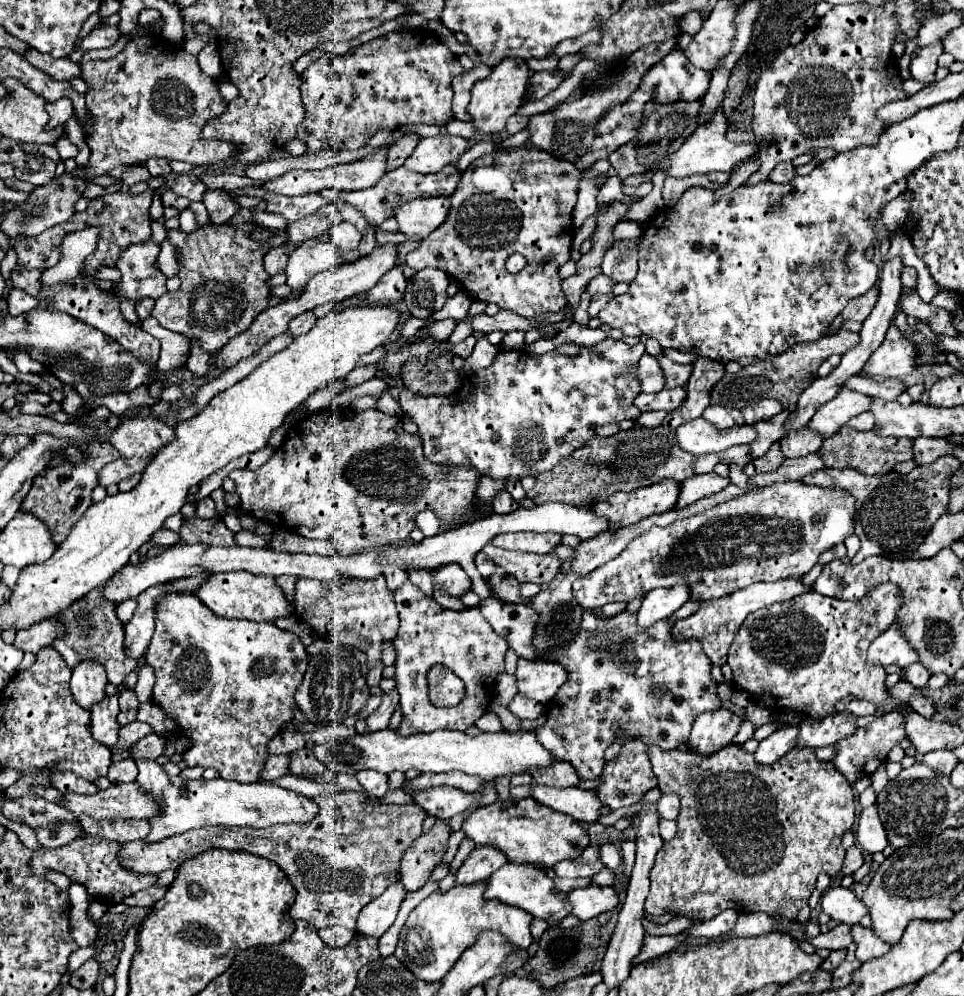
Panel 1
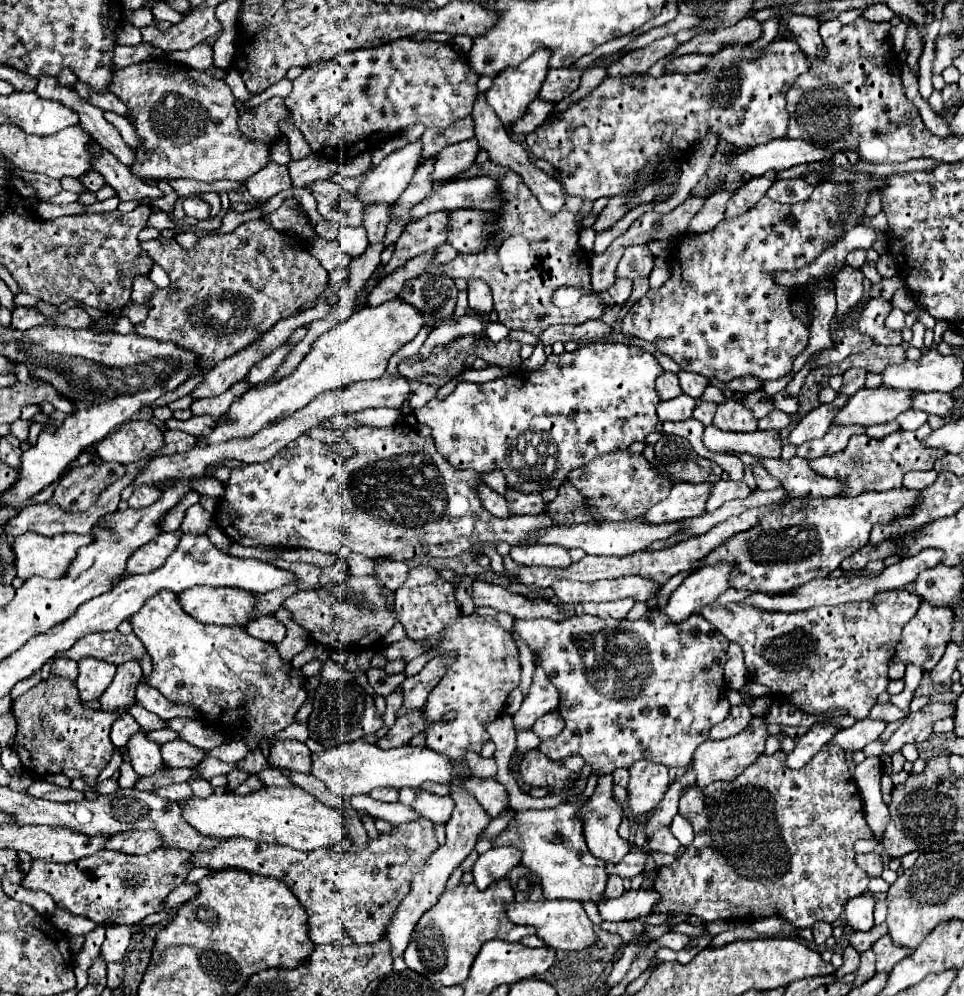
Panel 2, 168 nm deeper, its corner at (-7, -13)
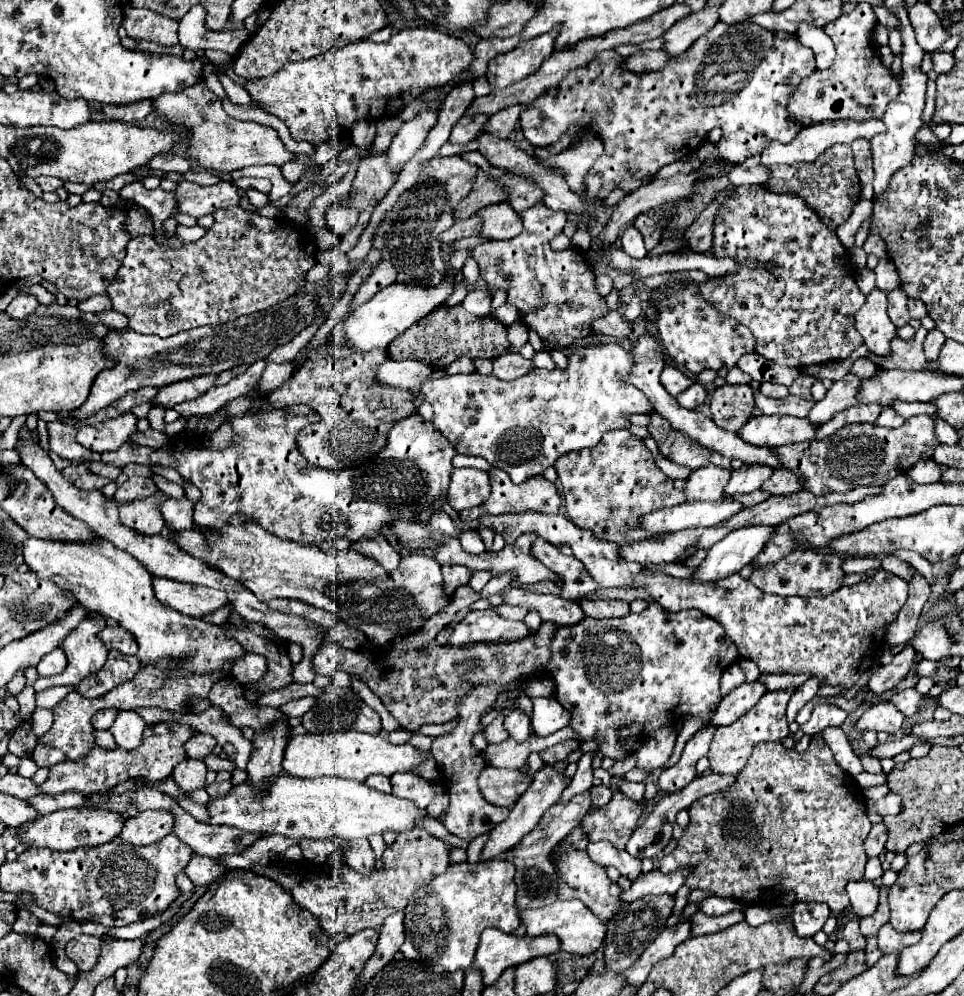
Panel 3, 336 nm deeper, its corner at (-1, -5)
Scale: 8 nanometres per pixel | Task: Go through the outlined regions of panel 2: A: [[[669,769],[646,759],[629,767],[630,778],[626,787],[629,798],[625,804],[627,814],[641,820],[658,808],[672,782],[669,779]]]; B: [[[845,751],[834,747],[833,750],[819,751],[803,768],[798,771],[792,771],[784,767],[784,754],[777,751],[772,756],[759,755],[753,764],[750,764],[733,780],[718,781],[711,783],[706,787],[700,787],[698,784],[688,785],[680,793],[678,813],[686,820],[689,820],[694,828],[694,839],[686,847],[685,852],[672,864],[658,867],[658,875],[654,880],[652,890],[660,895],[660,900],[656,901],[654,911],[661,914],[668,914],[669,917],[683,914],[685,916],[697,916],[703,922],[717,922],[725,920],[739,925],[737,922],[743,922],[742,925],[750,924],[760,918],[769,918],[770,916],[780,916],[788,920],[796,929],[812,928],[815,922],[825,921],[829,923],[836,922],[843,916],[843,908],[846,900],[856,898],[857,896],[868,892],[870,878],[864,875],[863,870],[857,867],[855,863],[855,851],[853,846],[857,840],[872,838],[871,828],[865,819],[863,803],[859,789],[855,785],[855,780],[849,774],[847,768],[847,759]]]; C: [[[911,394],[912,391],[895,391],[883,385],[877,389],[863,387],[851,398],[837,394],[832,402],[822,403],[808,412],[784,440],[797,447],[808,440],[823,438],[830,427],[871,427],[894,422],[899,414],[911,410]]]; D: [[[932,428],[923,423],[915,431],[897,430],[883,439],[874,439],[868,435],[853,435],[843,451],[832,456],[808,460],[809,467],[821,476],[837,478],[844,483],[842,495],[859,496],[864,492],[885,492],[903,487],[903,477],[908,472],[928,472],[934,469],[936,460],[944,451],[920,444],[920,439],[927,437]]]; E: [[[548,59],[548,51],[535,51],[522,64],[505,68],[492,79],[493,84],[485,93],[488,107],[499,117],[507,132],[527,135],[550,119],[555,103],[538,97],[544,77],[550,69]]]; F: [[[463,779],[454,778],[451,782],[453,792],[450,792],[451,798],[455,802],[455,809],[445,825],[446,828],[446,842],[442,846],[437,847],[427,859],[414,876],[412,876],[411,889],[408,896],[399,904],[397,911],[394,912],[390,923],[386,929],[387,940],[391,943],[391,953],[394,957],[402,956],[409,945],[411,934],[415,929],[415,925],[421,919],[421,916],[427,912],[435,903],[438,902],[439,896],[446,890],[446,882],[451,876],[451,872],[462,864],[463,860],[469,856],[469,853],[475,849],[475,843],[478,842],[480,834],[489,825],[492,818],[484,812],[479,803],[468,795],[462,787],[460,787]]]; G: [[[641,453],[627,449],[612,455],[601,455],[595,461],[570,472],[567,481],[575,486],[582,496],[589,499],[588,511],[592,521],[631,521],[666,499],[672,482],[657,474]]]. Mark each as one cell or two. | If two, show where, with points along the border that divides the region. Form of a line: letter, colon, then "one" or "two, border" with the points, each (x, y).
A: one
B: one
C: two, border (848, 398), (830, 421), (830, 426)
D: one
E: two, border (538, 97), (526, 108), (522, 117), (510, 128), (510, 131)
F: one
G: one

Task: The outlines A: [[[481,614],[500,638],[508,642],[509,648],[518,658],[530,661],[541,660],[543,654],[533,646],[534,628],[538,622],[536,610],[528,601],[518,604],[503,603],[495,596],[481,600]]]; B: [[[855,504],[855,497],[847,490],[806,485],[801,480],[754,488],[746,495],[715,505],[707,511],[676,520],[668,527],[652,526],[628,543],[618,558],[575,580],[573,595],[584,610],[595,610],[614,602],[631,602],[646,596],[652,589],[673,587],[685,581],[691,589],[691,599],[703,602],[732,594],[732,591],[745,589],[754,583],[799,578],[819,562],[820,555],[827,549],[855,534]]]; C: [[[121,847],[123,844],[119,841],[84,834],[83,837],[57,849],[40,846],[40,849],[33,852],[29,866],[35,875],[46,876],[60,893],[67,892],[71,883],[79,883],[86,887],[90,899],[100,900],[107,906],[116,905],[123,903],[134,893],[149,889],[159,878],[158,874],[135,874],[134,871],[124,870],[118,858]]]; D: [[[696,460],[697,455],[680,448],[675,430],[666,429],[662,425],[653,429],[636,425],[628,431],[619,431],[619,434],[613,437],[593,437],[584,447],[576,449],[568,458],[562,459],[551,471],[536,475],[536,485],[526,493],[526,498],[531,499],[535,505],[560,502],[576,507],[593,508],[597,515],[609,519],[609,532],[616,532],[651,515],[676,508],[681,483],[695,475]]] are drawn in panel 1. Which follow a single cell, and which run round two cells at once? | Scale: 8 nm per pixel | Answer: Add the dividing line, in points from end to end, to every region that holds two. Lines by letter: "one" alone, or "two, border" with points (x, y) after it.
A: one
B: one
C: two, border (44, 875), (48, 871), (55, 870), (62, 872), (71, 882)
D: two, border (680, 483), (674, 478), (662, 478), (633, 490), (614, 492), (592, 507)

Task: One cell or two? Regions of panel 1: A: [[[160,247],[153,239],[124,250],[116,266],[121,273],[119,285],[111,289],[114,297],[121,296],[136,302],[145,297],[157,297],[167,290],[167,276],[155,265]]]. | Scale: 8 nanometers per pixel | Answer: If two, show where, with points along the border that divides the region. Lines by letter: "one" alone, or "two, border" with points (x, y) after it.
A: one

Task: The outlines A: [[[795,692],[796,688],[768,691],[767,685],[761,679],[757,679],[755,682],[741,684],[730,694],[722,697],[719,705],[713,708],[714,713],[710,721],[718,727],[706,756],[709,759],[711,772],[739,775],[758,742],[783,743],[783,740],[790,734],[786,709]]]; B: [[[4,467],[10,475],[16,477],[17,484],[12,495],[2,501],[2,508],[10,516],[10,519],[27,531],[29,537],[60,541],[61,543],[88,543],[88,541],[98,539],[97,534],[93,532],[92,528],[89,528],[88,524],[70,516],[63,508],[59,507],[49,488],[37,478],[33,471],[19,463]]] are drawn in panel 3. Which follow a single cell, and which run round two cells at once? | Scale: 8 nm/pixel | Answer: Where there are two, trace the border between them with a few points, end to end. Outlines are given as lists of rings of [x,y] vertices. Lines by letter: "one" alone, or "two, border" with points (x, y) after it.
A: two, border (767, 690), (743, 715), (728, 725), (717, 726)
B: one

